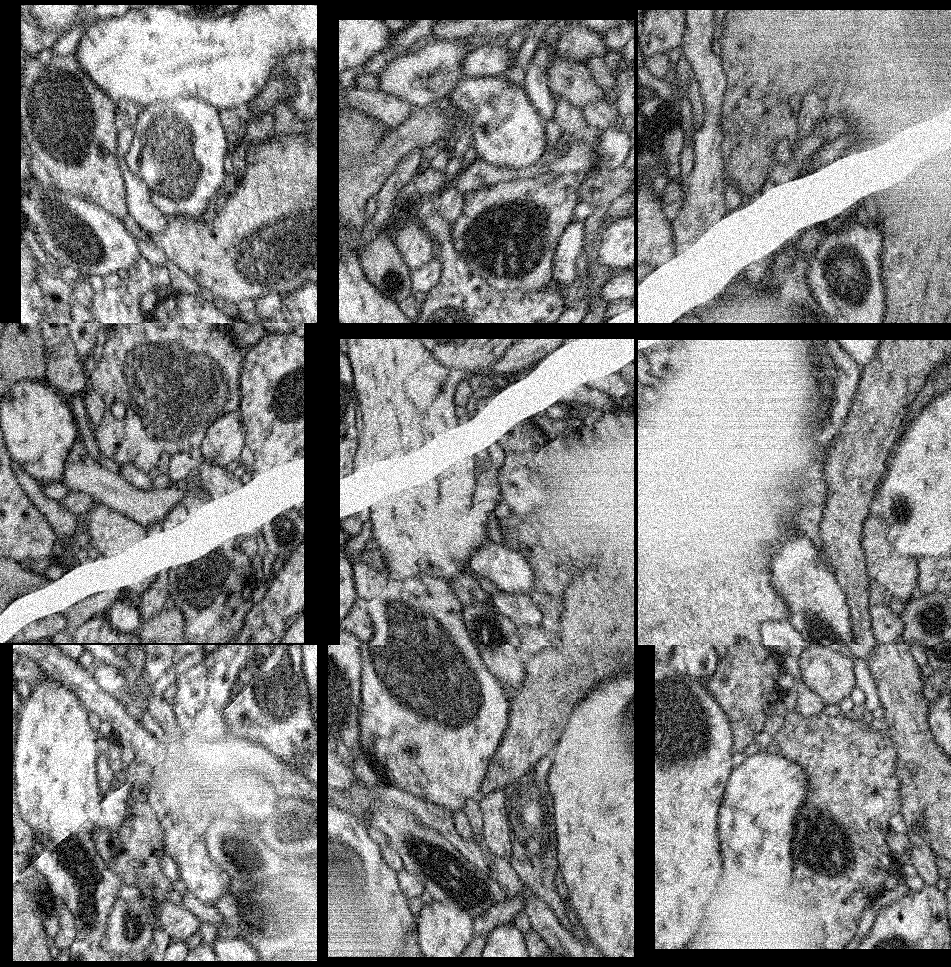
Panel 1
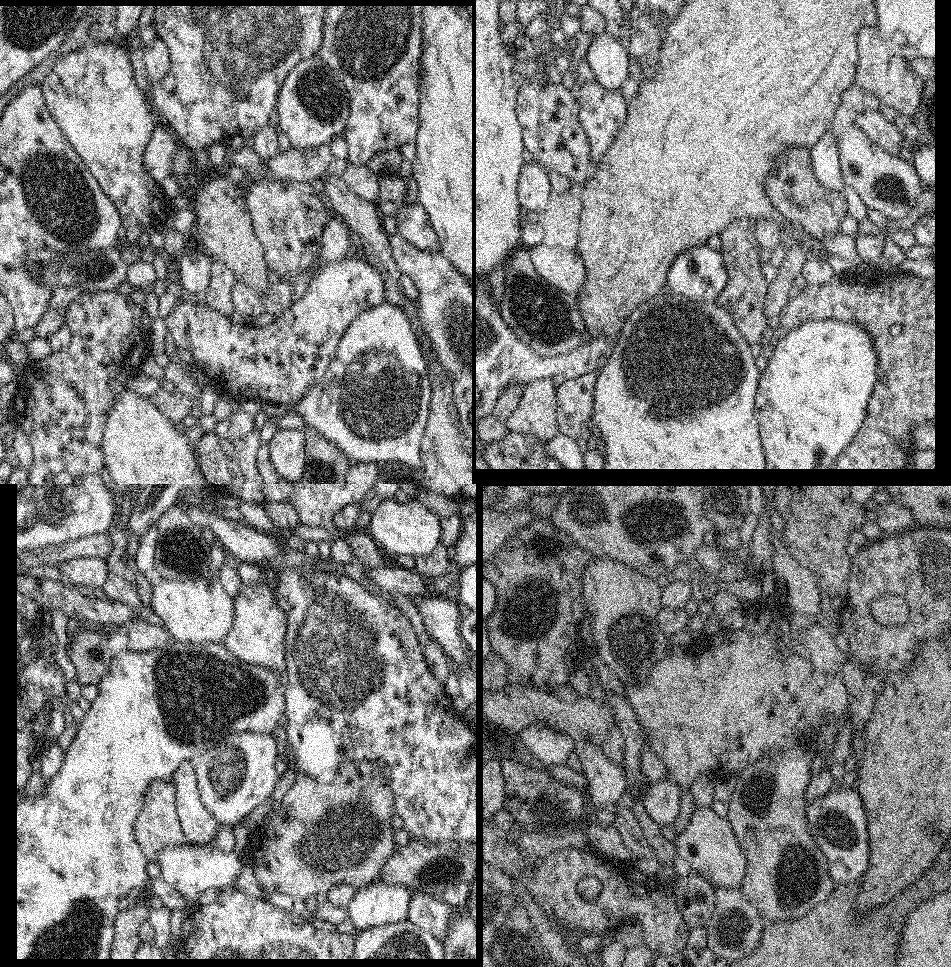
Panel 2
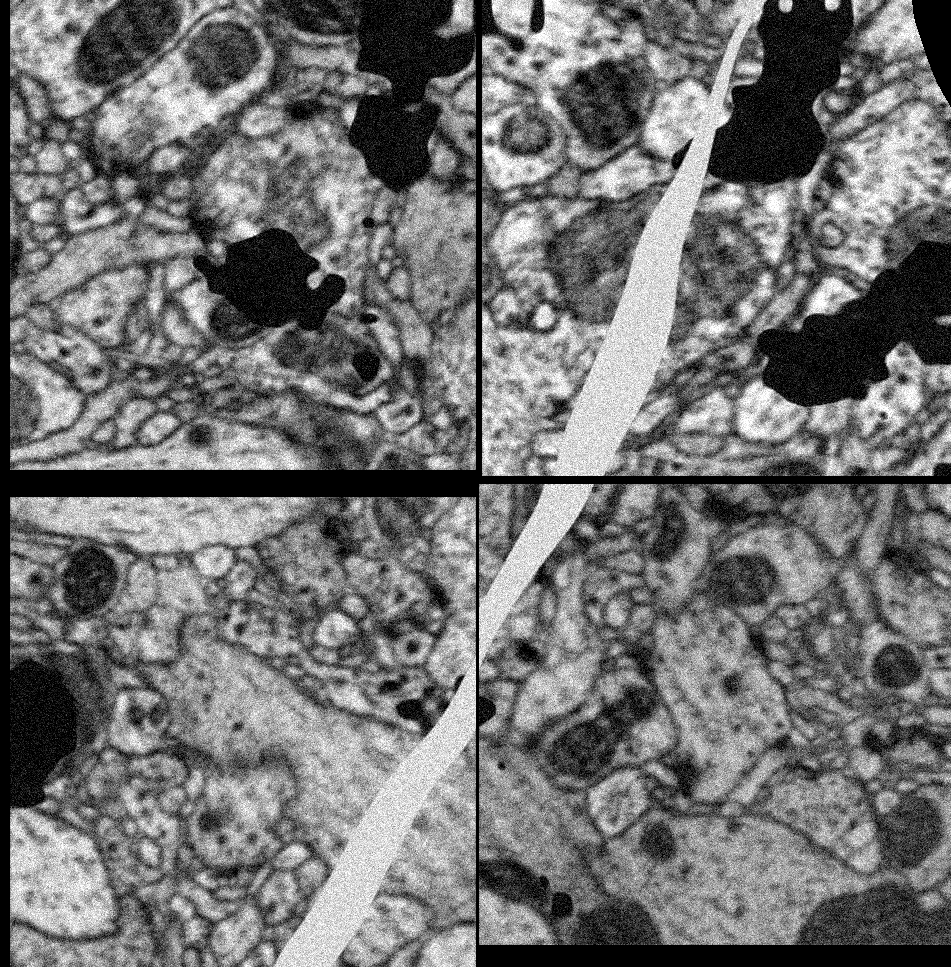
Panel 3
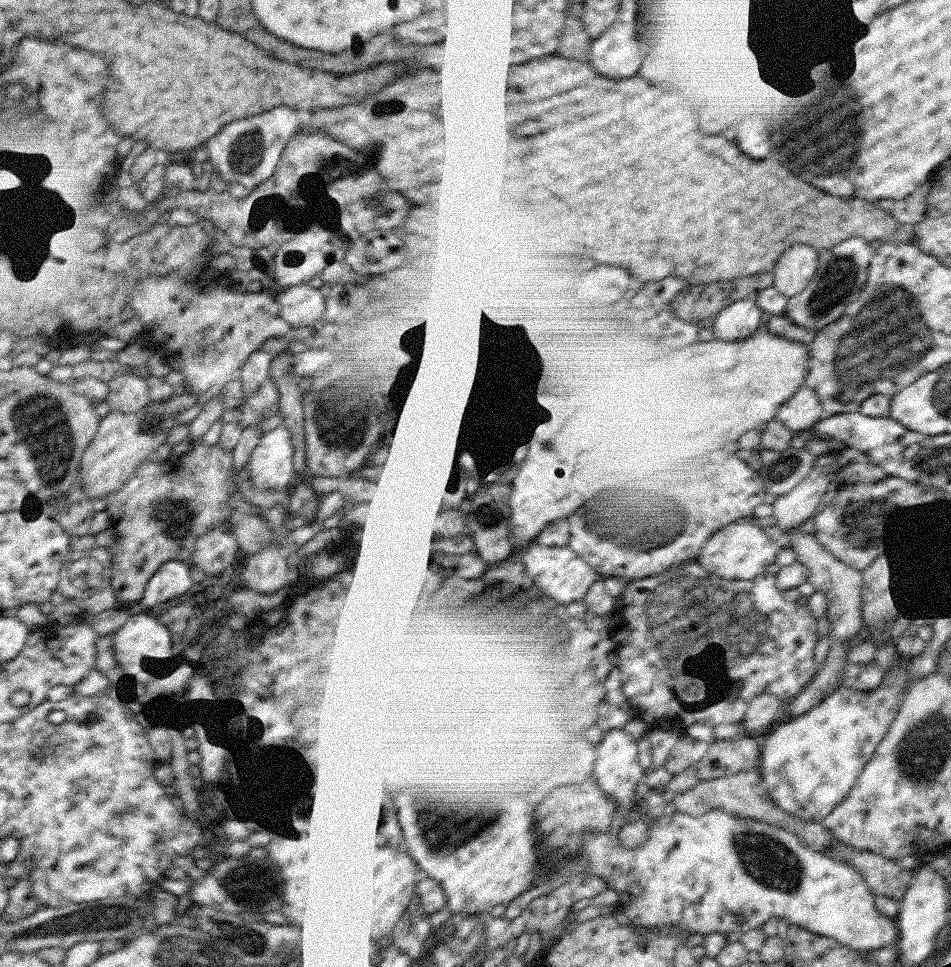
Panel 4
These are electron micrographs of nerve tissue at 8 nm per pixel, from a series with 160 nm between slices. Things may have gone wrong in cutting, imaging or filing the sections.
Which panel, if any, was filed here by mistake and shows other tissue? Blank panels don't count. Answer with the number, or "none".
none

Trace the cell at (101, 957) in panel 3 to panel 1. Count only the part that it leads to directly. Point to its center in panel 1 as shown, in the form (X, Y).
(841, 858)

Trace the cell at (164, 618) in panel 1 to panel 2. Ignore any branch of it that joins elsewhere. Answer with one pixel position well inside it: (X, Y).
(279, 297)

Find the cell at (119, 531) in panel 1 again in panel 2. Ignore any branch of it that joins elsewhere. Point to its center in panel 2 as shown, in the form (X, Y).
(224, 223)

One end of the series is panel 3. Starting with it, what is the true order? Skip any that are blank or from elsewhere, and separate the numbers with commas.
3, 2, 4, 1

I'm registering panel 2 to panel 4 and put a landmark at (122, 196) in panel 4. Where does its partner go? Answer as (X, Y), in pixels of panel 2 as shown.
(843, 671)

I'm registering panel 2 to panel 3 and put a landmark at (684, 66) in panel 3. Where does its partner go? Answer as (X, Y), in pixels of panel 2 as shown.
(156, 619)

